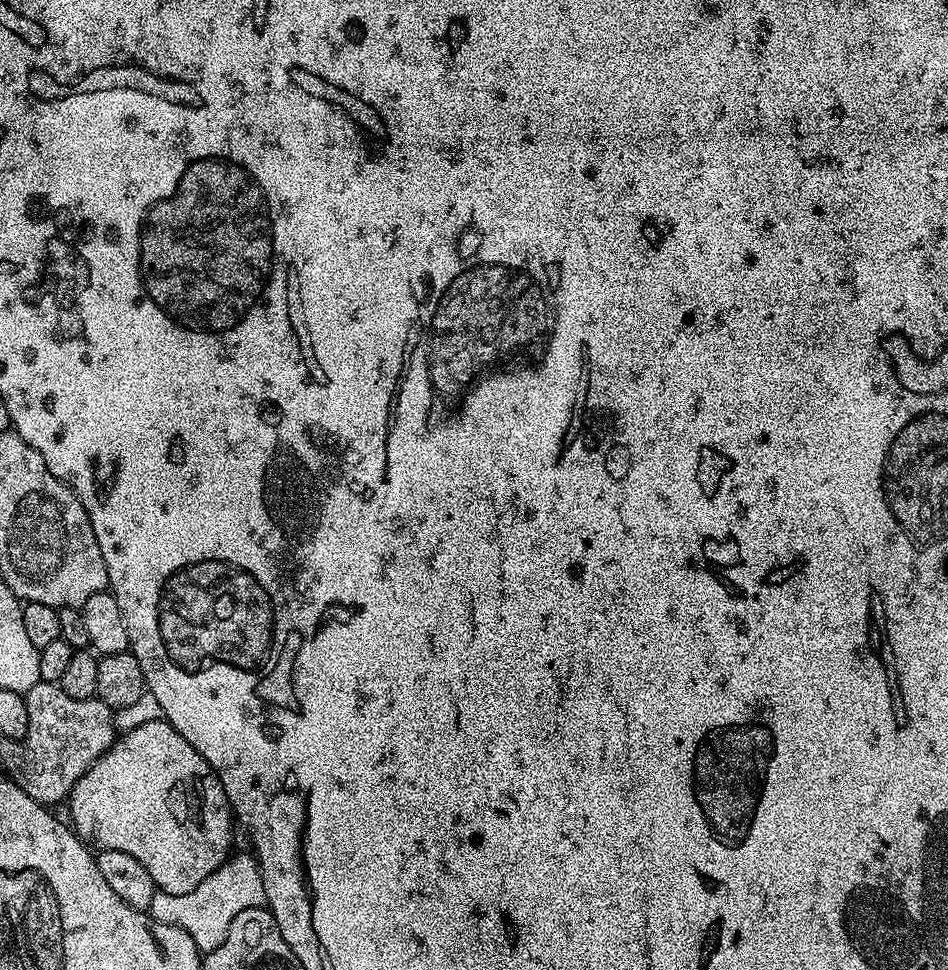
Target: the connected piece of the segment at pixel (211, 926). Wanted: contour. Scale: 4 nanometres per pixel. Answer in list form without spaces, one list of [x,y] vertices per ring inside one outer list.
[[[244,852],[229,855],[210,878],[198,882],[190,894],[166,894],[157,891],[154,894],[154,902],[150,909],[150,915],[155,920],[161,920],[163,924],[178,926],[194,938],[194,942],[200,947],[201,953],[207,954],[218,950],[222,942],[226,942],[226,930],[230,930],[230,922],[242,914],[242,910],[262,908],[266,904],[266,890],[262,886],[260,877],[260,865],[256,863],[255,855]]]

